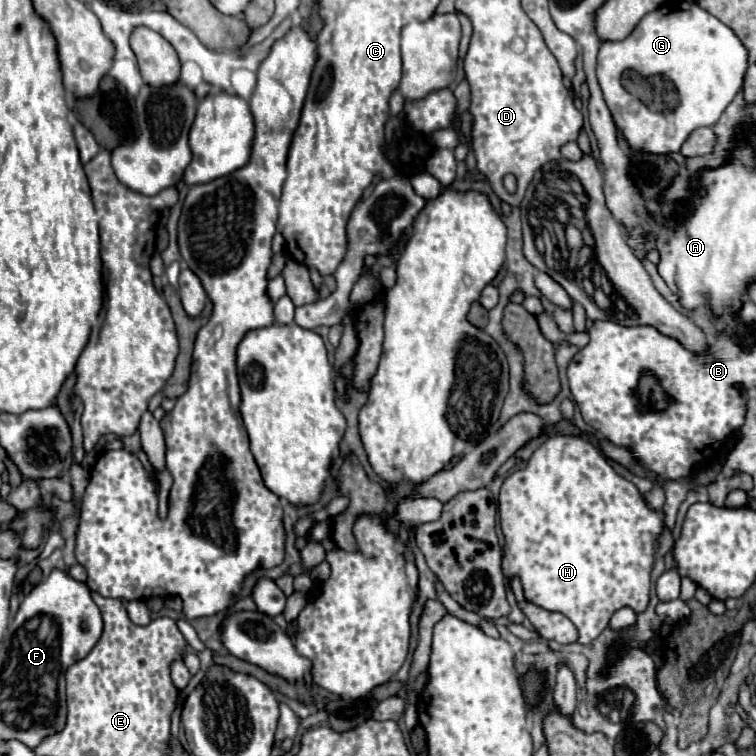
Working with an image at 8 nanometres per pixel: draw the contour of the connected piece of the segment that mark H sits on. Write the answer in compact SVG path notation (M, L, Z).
M554 434L534 450L524 470L510 474L500 488L500 528L506 544L502 570L506 580L518 578L526 600L566 614L578 628L578 642L590 644L610 622L610 616L628 606L636 614L650 602L650 572L664 530L664 512L650 510L638 488L620 476L600 450L582 436Z

